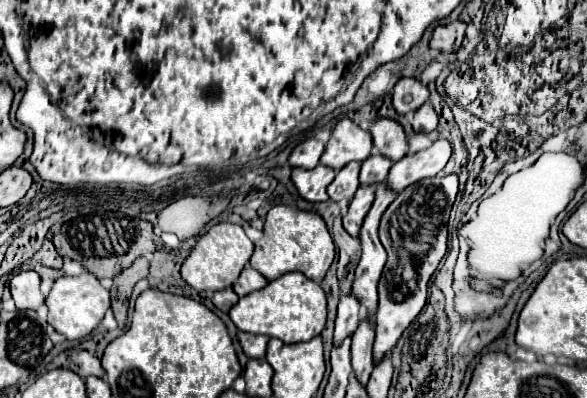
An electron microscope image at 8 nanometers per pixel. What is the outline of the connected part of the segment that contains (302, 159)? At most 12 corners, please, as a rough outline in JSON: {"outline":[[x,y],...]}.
{"outline":[[304,140],[292,150],[290,166],[314,168],[326,144]]}

